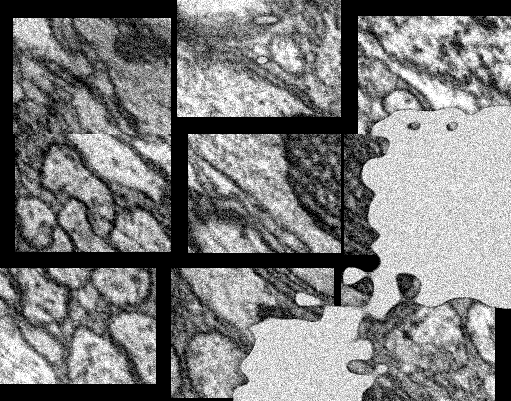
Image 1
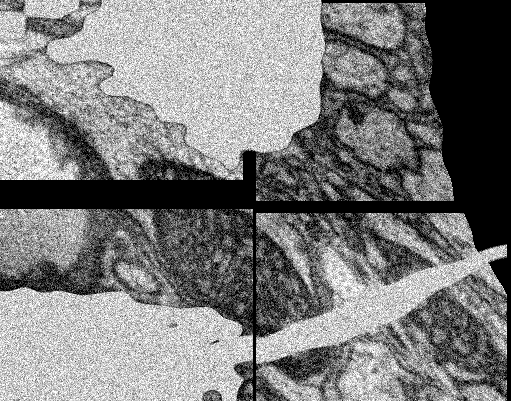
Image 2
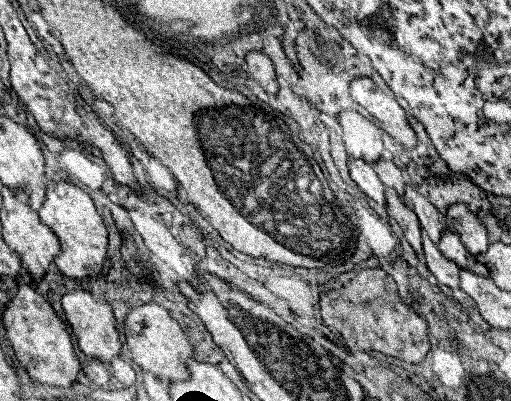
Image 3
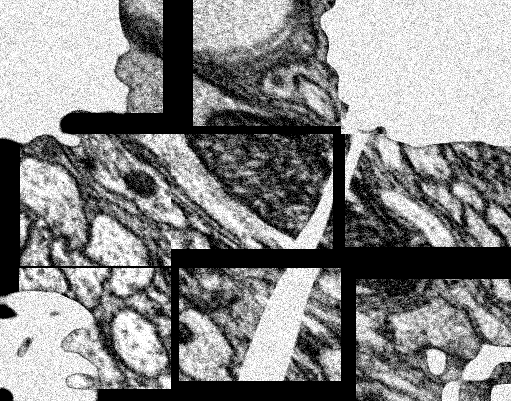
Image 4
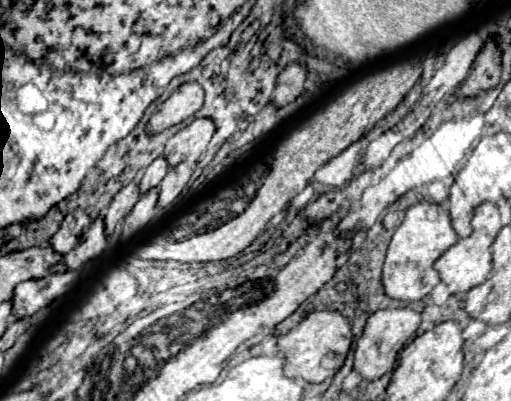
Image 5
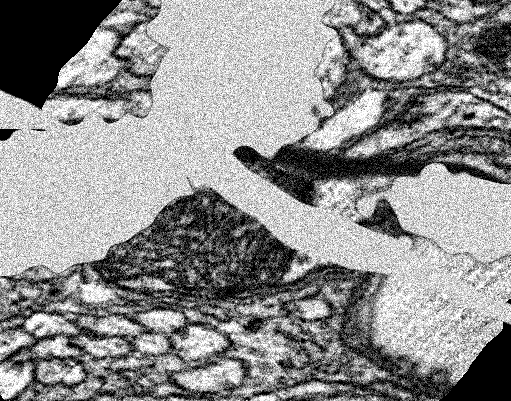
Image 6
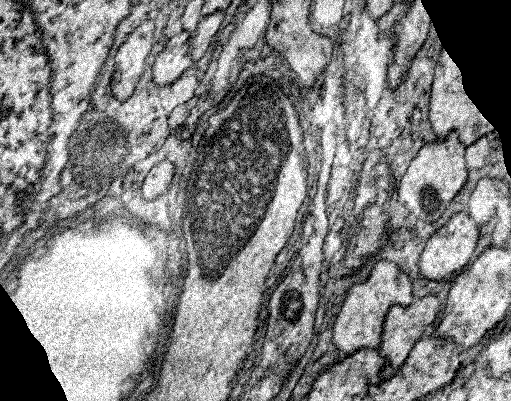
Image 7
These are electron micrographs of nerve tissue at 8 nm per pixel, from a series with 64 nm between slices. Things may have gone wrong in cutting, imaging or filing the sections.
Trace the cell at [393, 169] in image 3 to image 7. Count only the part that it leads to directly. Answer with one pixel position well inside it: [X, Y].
[192, 13]

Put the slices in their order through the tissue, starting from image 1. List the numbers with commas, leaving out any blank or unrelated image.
1, 5, 6, 3, 2, 4, 7

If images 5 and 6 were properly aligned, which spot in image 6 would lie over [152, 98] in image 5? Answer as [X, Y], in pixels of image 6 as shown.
[213, 399]

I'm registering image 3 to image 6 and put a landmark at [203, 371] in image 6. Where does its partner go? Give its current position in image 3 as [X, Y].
[374, 108]

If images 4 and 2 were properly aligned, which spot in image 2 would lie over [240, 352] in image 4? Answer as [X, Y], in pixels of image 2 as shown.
[388, 175]

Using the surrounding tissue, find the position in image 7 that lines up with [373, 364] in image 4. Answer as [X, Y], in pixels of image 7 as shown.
[354, 65]

